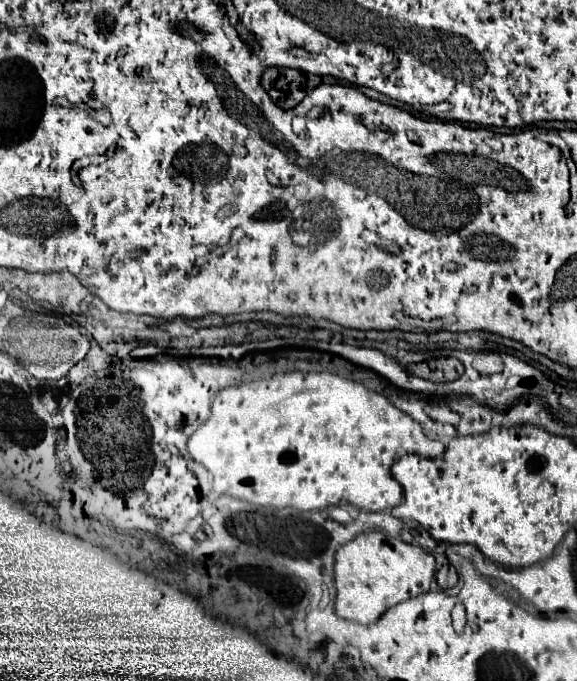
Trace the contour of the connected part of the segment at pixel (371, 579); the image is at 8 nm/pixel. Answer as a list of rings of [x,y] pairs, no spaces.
[[[363,532],[335,552],[335,612],[345,620],[373,624],[387,608],[423,594],[435,574],[435,558],[389,534]]]

